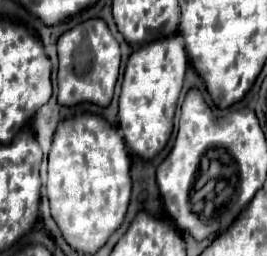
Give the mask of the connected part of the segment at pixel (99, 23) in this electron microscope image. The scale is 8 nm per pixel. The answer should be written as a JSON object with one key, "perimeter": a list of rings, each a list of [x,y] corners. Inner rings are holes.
{"perimeter":[[[89,18],[79,26],[67,30],[57,40],[59,52],[59,94],[57,100],[63,106],[75,106],[79,102],[95,102],[107,106],[113,98],[113,88],[119,76],[119,42],[113,38],[109,26],[101,18]]]}

